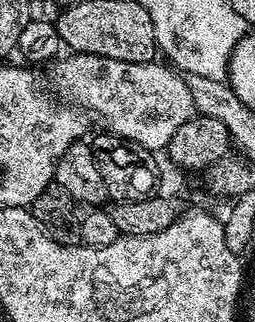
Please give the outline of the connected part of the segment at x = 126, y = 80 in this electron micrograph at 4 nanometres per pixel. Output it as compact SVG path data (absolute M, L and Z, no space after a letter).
M70 53L53 64L56 95L83 112L99 115L109 134L162 153L168 141L172 141L172 133L193 119L196 112L185 78L173 66L160 62L133 64L110 57Z

